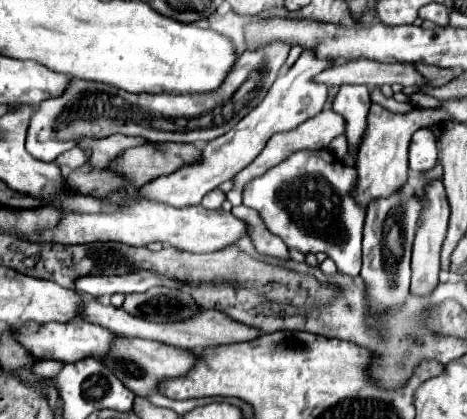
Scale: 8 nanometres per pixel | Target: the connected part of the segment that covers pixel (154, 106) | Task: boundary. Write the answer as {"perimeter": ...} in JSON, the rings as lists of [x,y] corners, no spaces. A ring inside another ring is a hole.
{"perimeter":[[[273,41],[273,45],[265,45],[265,49],[245,51],[225,83],[217,91],[205,95],[137,95],[105,83],[73,79],[59,99],[47,99],[37,107],[27,131],[27,151],[39,161],[55,161],[63,151],[75,147],[75,141],[81,135],[107,137],[109,133],[139,135],[159,143],[211,141],[233,129],[265,99],[279,69],[287,61],[289,49],[289,45],[277,45],[277,41]],[[247,79],[253,79],[253,91],[245,97],[235,97]]]}

